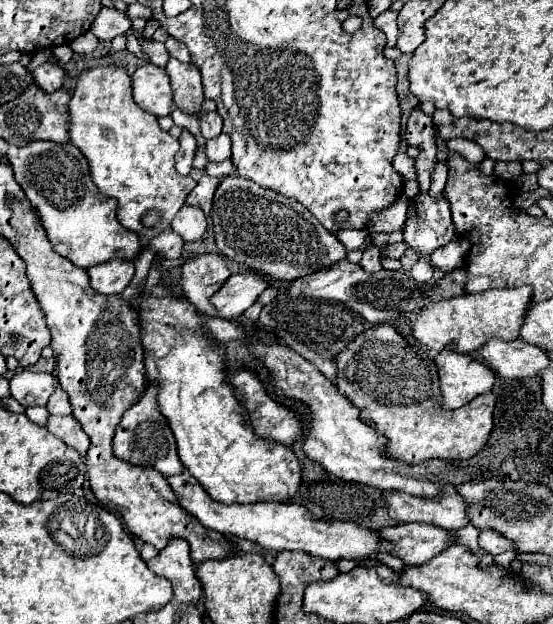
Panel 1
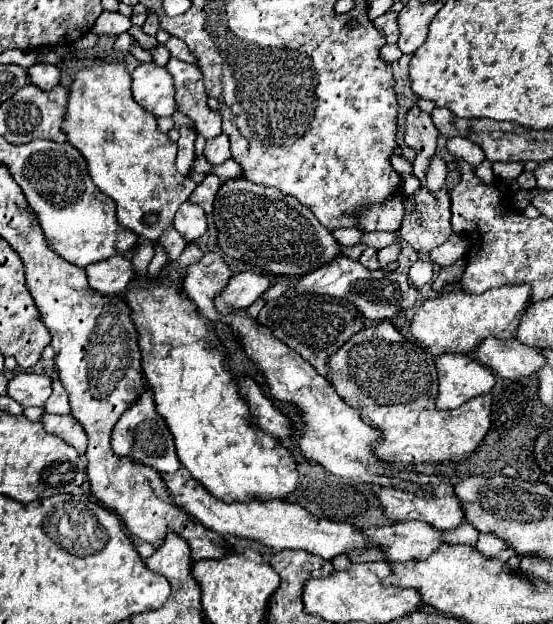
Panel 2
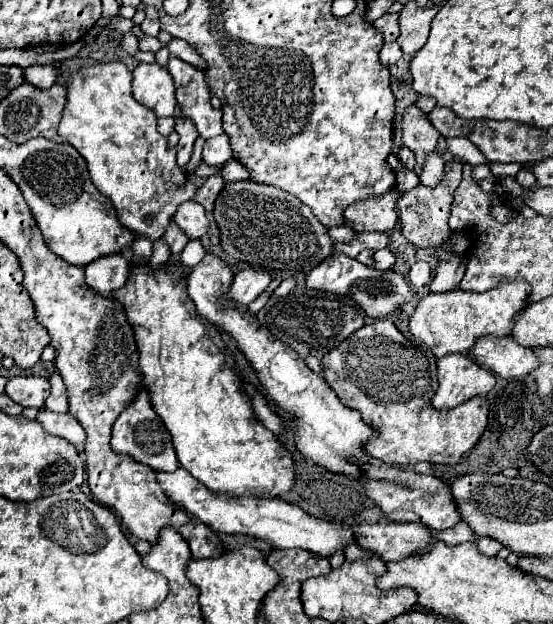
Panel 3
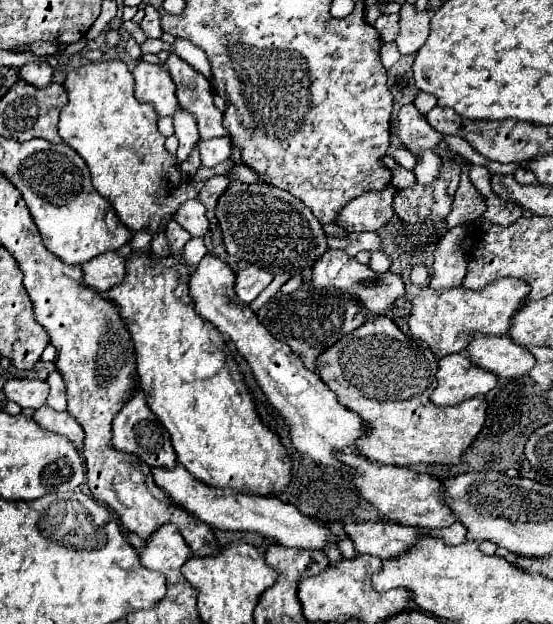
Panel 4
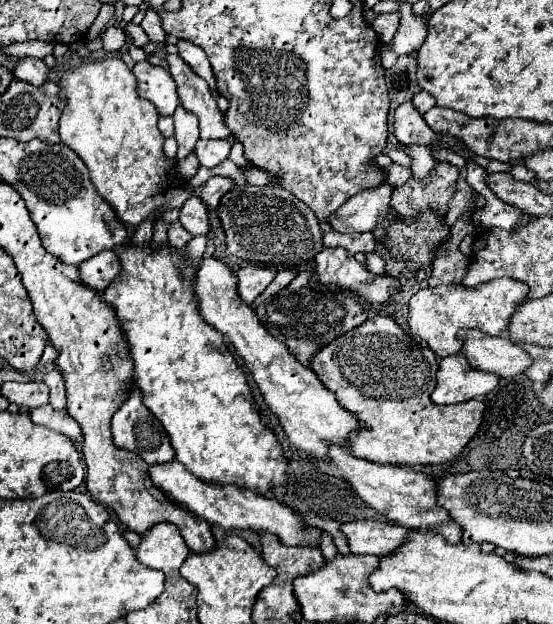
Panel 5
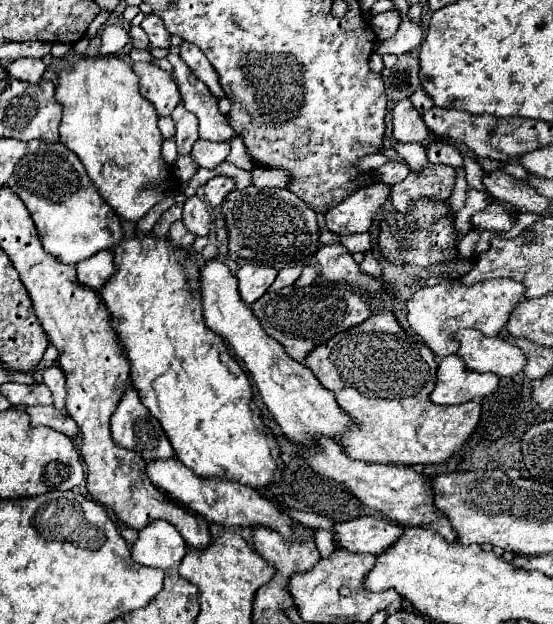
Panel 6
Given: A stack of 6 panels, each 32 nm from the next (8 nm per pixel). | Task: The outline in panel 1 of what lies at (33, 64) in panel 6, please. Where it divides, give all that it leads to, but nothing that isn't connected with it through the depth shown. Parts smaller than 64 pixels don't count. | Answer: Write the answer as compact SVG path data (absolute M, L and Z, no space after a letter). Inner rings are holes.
M42 64L32 72L34 72L36 84L44 92L56 92L64 84L64 68L60 64Z

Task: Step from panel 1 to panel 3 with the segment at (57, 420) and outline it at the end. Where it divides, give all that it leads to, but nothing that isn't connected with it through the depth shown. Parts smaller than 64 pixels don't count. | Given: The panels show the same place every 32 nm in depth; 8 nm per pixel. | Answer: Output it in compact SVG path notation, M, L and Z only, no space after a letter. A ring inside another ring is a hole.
M42 410L36 420L42 424L42 428L46 432L50 432L54 436L60 436L64 440L70 440L70 444L74 444L78 452L84 452L86 432L72 414L54 414L54 412Z

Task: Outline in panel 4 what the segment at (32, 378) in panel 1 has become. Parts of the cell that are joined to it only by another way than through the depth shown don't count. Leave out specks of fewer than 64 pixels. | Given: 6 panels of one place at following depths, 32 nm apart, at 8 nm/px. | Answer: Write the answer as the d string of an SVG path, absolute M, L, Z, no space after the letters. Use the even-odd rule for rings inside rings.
M12 378L4 384L4 394L8 400L20 404L22 408L40 408L48 398L48 382L46 380L28 380L28 378Z

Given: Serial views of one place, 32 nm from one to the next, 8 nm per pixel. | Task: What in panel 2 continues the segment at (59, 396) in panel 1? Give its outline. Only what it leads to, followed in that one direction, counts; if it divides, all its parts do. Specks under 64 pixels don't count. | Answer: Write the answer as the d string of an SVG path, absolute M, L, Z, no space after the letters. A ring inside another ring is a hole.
M54 378L54 392L52 396L46 400L46 412L48 414L70 414L70 404L68 404L68 394L62 388L60 380Z

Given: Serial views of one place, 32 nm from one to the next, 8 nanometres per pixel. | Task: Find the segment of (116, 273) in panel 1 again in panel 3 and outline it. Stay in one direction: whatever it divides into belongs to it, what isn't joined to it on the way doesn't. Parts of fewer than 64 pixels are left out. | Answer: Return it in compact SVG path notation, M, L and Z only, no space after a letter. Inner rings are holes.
M106 256L84 268L86 284L102 296L110 296L130 278L130 262L124 256Z

